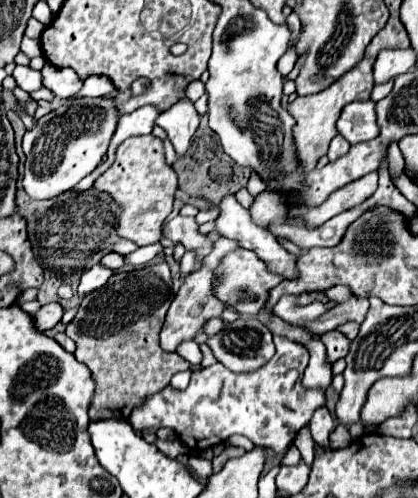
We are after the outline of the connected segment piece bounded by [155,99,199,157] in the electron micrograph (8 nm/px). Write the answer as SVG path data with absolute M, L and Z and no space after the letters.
M183 99L183 101L175 103L169 111L161 113L155 124L167 131L169 141L175 147L175 153L179 157L183 157L191 143L193 133L199 127L199 113L195 111L195 107L189 99Z

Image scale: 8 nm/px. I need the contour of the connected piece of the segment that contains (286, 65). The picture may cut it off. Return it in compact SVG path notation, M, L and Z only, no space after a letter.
M291 47L281 59L279 59L279 63L277 63L277 69L279 69L279 73L285 77L287 73L291 73L293 71L293 67L295 67L295 57L297 57L297 53L295 53L295 47Z

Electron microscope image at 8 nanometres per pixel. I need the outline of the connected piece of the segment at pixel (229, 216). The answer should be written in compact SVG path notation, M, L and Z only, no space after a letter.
M227 195L227 197L221 201L219 207L221 207L221 215L219 215L219 219L215 221L219 235L229 237L229 239L235 239L235 241L239 243L239 247L243 247L243 249L255 251L257 257L267 265L267 269L269 269L271 273L277 273L277 275L281 275L283 279L297 279L297 277L299 277L299 271L297 271L297 267L295 267L297 257L293 257L291 253L287 253L267 229L261 229L259 225L255 225L255 223L251 221L249 211L247 211L245 207L241 207L233 195Z

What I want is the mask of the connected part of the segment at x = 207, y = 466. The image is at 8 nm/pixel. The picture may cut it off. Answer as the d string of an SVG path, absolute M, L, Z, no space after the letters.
M190 456L188 460L188 467L199 478L208 478L213 474L211 461L200 456Z

